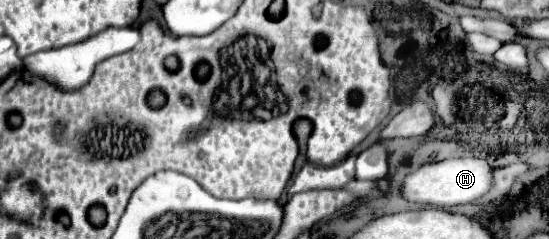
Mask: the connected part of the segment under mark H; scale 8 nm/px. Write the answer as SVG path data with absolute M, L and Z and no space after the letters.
M462 157L462 159L444 159L438 163L422 165L418 171L406 177L402 193L408 201L414 203L434 205L434 207L454 207L480 199L492 187L494 187L494 167L482 157Z

